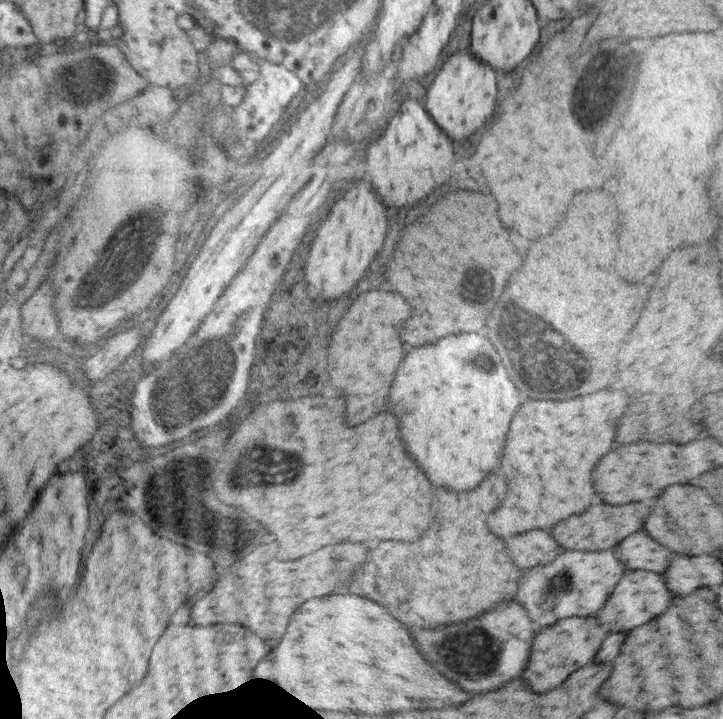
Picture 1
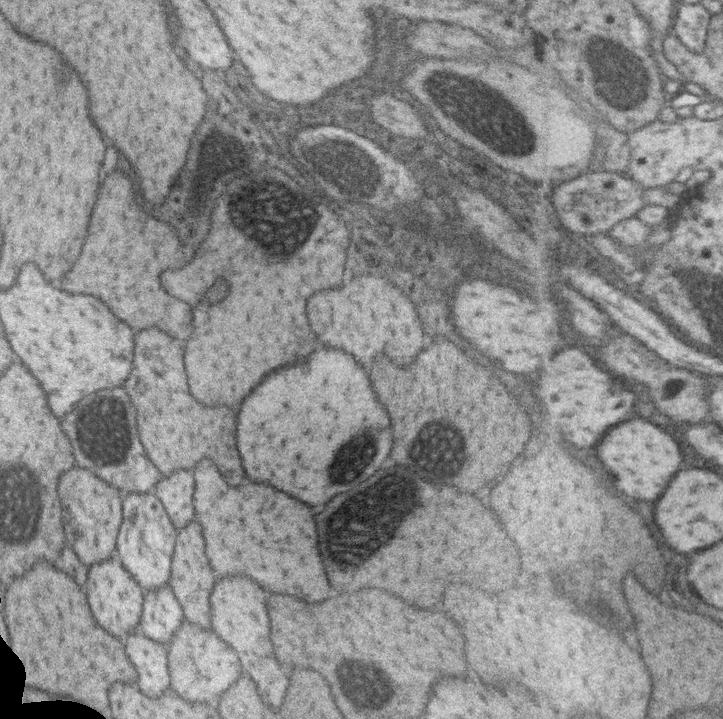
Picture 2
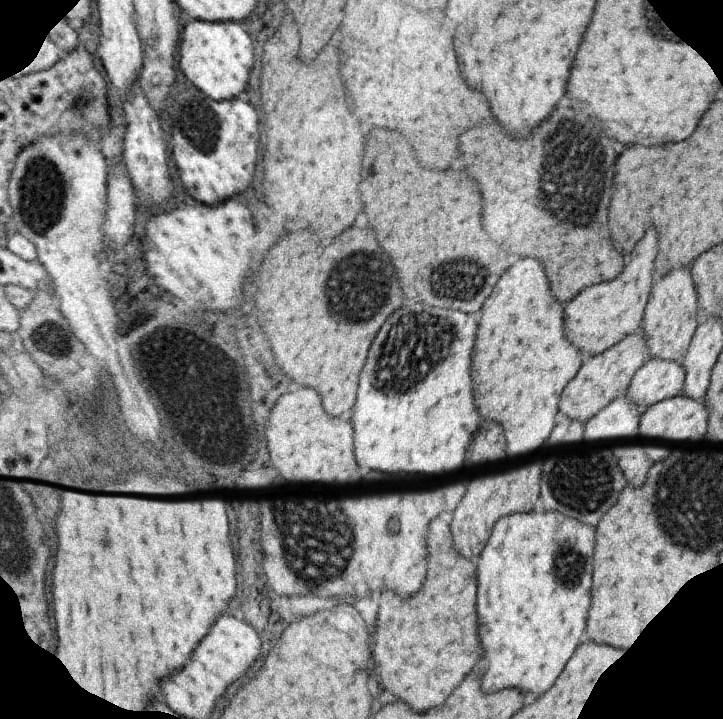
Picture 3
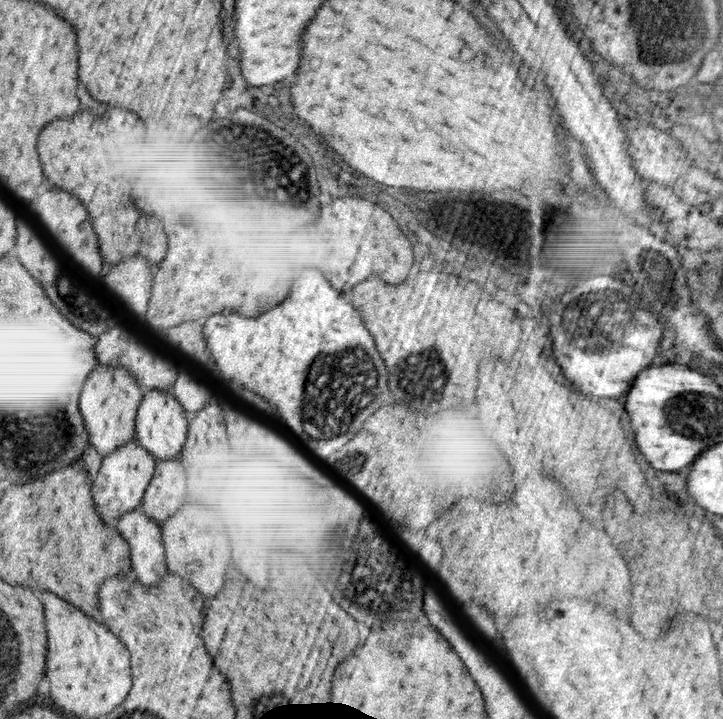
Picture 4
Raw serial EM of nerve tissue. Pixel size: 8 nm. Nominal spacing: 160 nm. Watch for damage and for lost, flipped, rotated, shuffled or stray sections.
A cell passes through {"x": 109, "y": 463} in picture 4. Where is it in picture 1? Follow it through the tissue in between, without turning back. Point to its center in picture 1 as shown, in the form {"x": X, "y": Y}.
{"x": 642, "y": 595}

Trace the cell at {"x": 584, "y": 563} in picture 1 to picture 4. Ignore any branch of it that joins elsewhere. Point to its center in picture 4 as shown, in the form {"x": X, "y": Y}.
{"x": 161, "y": 426}

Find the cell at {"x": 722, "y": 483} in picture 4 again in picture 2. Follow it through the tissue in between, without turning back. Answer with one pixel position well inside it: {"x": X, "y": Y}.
{"x": 644, "y": 460}

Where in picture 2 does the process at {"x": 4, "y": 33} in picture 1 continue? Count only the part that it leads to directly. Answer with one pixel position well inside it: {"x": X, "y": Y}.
{"x": 692, "y": 24}

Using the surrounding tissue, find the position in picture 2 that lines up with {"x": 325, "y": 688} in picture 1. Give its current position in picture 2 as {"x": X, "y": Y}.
{"x": 28, "y": 349}

